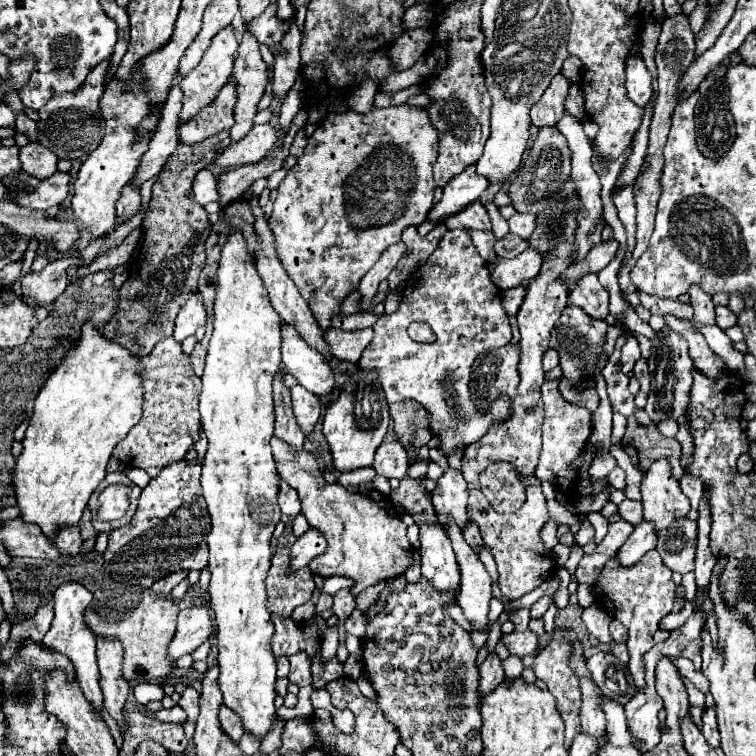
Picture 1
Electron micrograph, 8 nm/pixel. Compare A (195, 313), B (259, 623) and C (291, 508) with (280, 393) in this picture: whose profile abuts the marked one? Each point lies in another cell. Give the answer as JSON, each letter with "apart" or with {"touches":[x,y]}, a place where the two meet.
{"A":"apart","B":{"touches":[273,400]},"C":"apart"}

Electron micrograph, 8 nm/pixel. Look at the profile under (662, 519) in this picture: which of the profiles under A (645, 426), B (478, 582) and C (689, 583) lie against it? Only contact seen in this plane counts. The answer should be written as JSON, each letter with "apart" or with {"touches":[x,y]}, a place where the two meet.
{"A":{"touches":[669,463]},"B":"apart","C":"apart"}

